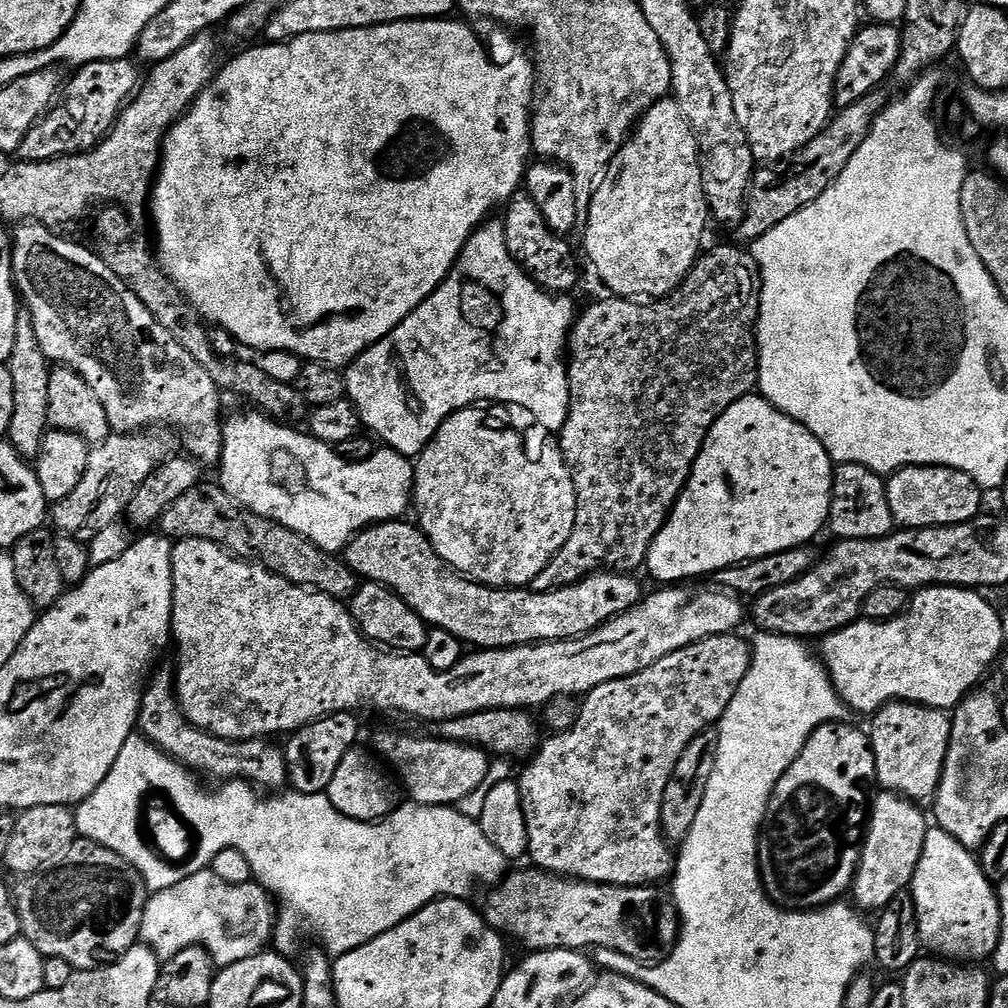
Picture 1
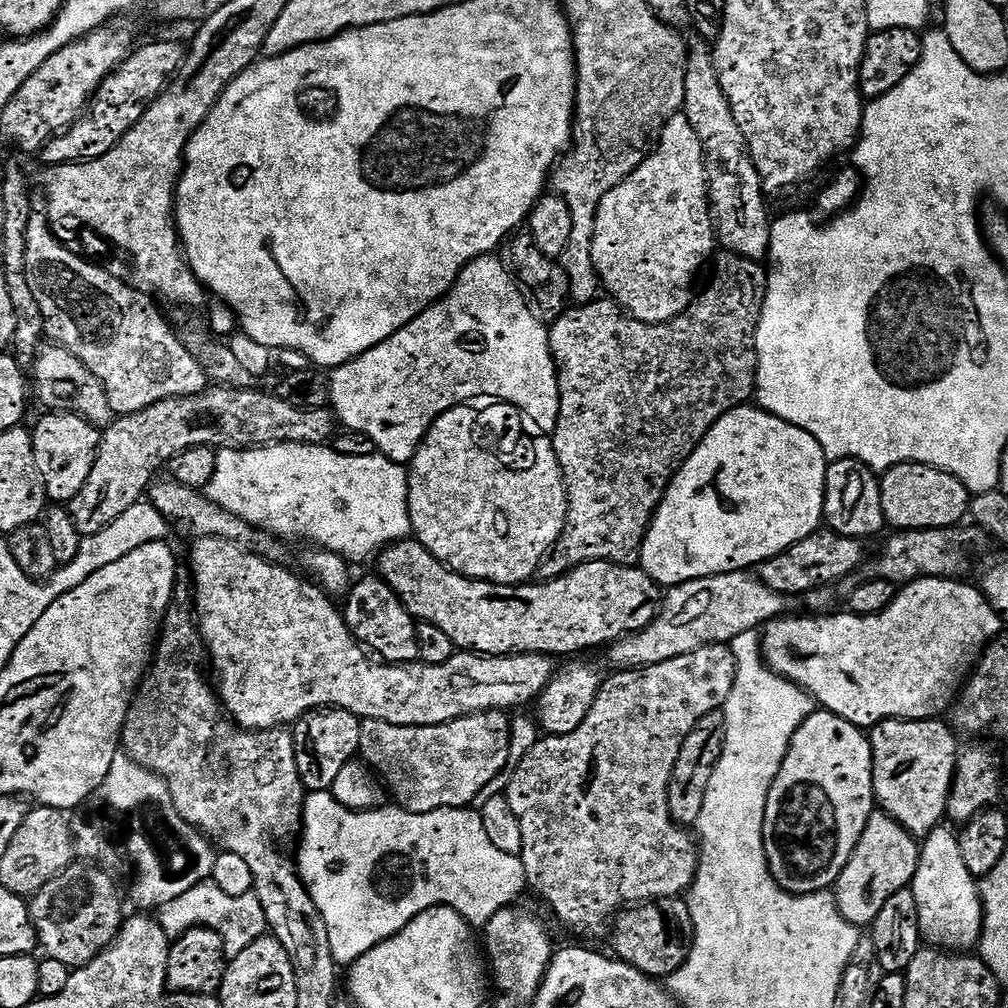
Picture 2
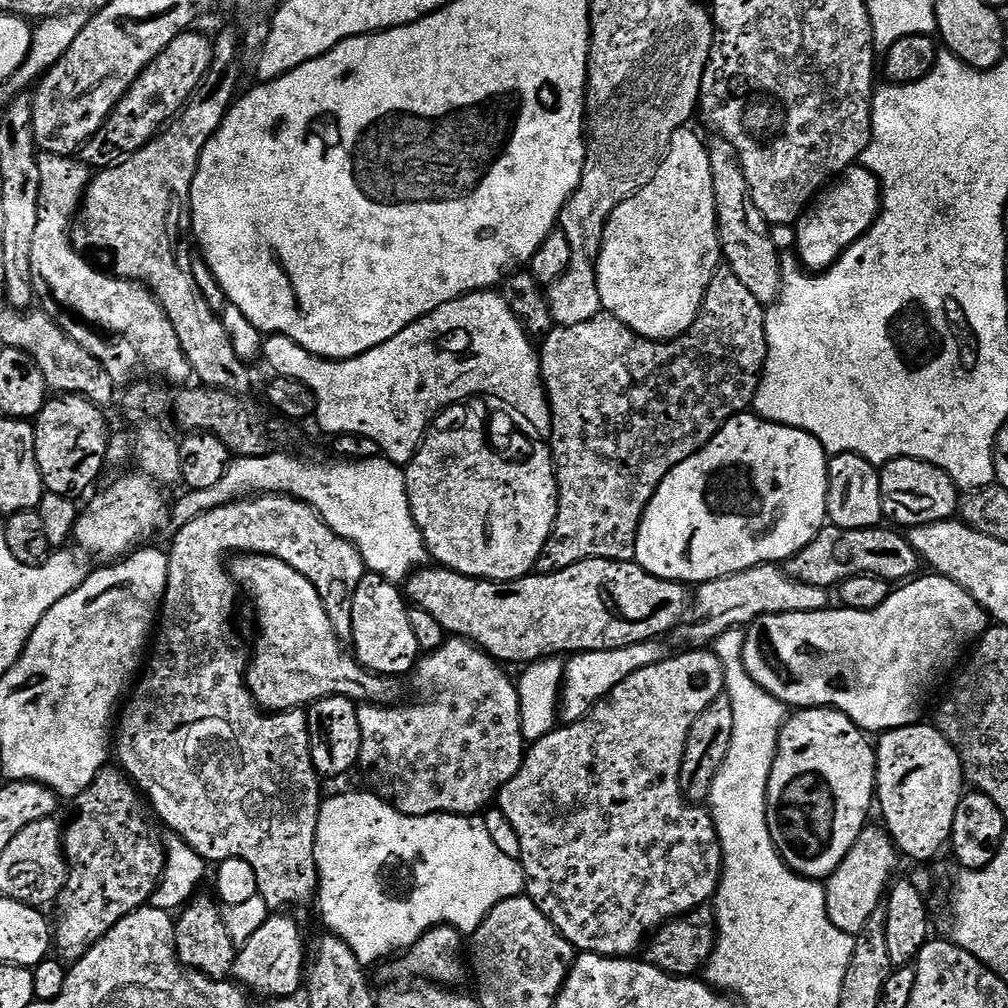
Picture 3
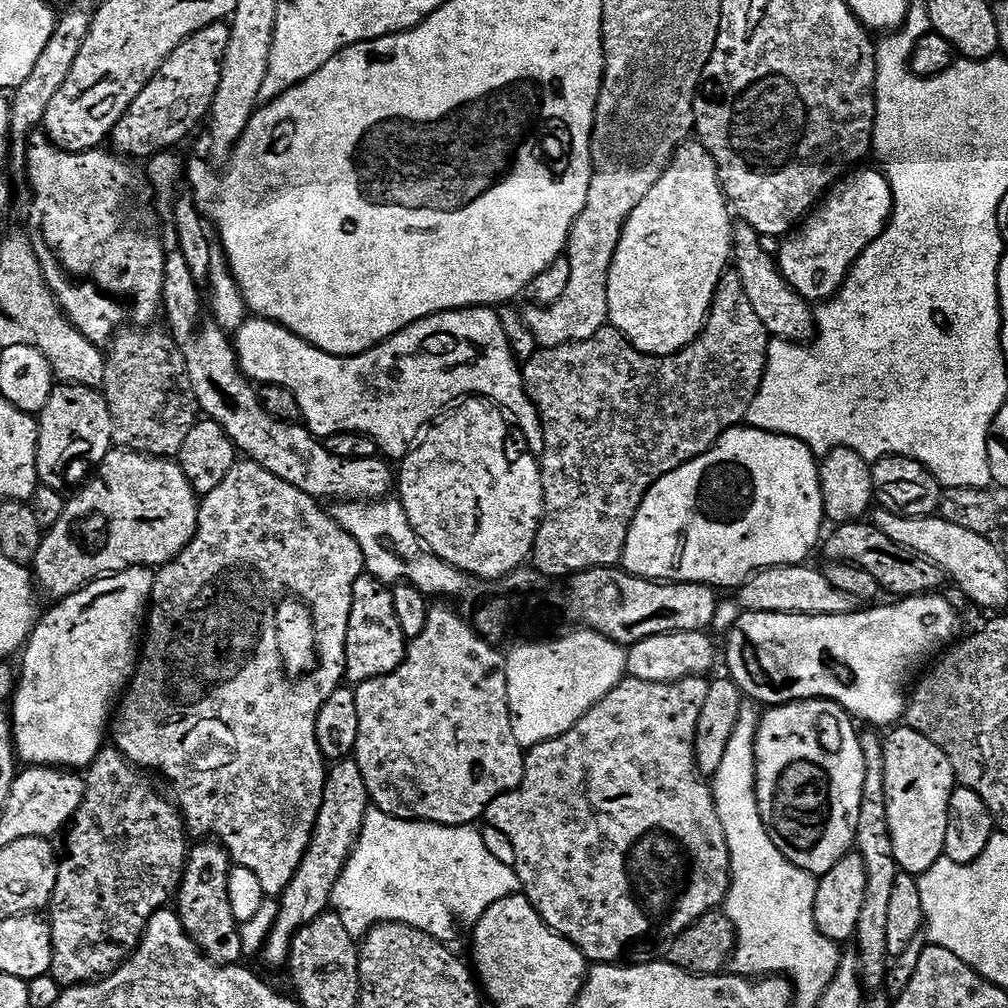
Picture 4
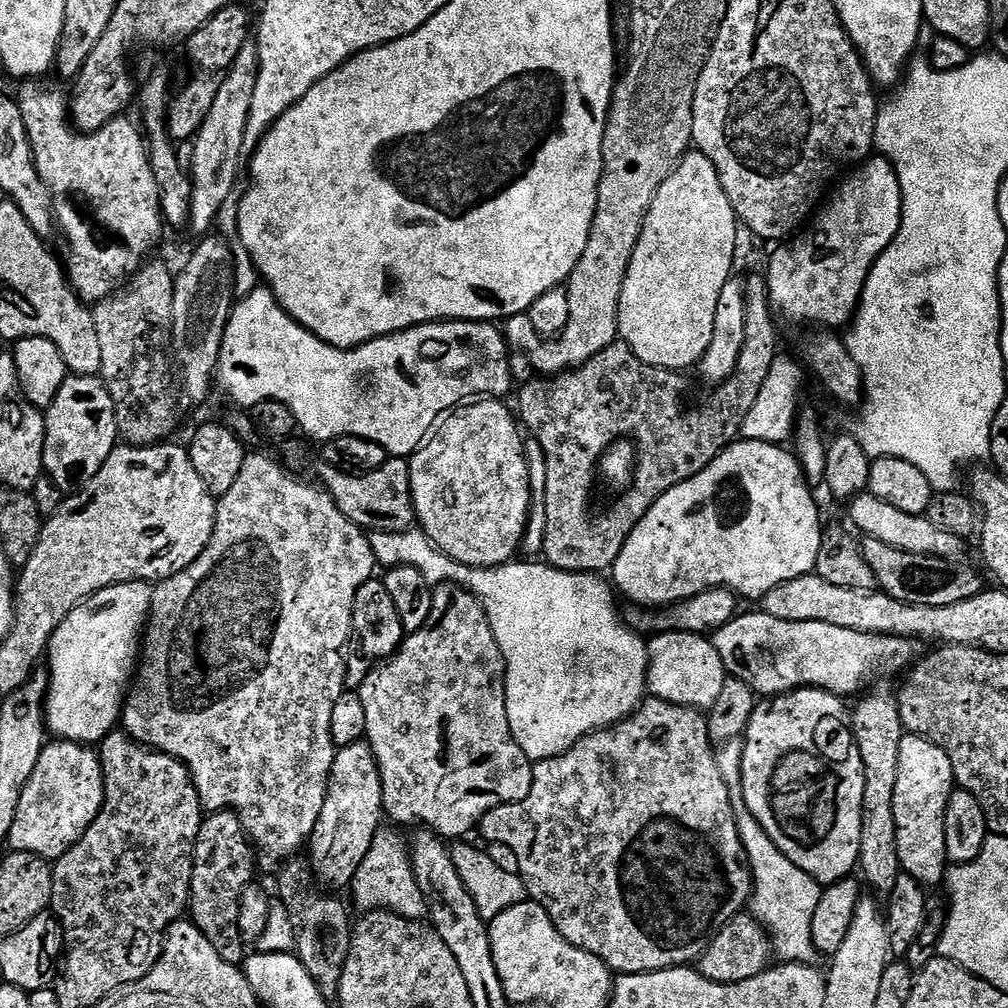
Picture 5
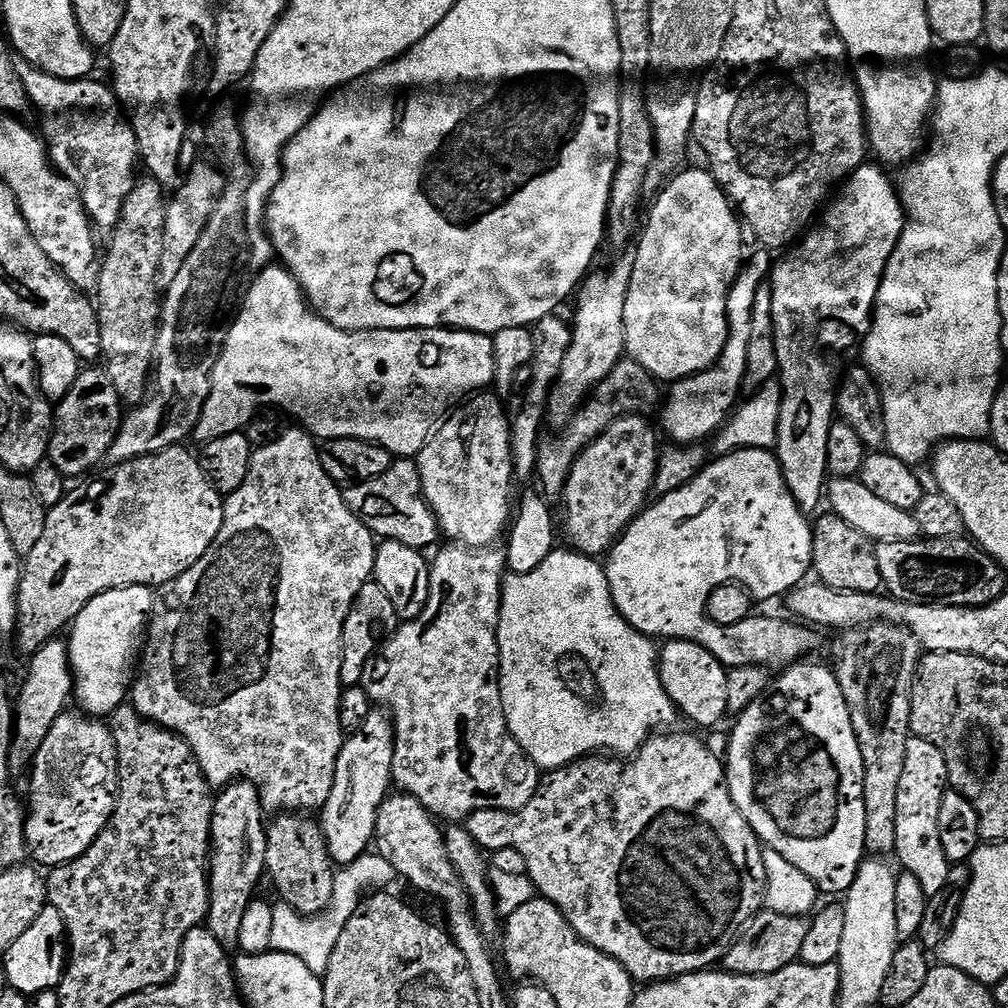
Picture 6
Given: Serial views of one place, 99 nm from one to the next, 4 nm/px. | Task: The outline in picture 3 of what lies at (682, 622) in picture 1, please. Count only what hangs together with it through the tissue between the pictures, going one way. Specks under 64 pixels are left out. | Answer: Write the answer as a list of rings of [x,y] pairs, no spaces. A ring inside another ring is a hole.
[[[252,556],[244,558],[240,565],[234,568],[234,579],[241,589],[248,591],[252,604],[256,607],[256,620],[260,623],[260,637],[256,640],[256,657],[250,660],[246,673],[248,689],[252,692],[261,709],[269,713],[290,712],[311,706],[323,696],[345,696],[357,702],[388,706],[399,694],[400,688],[395,679],[377,676],[360,667],[351,655],[344,656],[342,641],[337,636],[334,626],[328,617],[324,599],[318,594],[316,587],[311,584],[298,570],[286,566],[274,556]],[[759,564],[745,572],[699,585],[690,604],[690,619],[679,629],[678,635],[688,643],[686,645],[700,650],[715,642],[726,630],[744,628],[764,616],[825,611],[829,607],[828,596],[829,589],[794,582],[777,565]]]

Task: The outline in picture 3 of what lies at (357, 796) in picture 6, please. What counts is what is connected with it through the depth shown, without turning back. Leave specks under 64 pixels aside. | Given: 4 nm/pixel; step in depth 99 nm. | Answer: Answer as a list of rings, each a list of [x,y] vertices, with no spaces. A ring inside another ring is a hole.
[[[272,914],[268,920],[258,930],[258,934],[254,934],[254,938],[250,938],[250,942],[246,942],[236,953],[236,967],[234,976],[237,981],[245,989],[257,992],[260,996],[272,996],[271,998],[292,998],[297,995],[296,991],[301,991],[302,981],[306,976],[306,956],[304,960],[304,936],[300,933],[300,928],[291,920],[288,914]]]

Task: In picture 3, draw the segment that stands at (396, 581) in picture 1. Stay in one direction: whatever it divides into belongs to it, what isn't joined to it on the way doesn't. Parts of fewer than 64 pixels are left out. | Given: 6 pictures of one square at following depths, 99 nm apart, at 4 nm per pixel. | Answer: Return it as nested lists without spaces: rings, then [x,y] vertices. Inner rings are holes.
[[[583,560],[574,566],[566,566],[566,570],[543,574],[529,574],[520,580],[510,580],[507,582],[475,580],[472,576],[463,576],[457,572],[452,572],[449,568],[424,566],[408,577],[406,581],[406,596],[415,607],[426,610],[426,614],[434,614],[434,618],[438,621],[438,626],[442,626],[449,637],[469,640],[476,647],[481,648],[483,652],[487,652],[493,660],[503,662],[505,665],[520,664],[519,666],[527,666],[545,658],[560,658],[565,655],[563,652],[575,654],[590,651],[612,651],[615,648],[634,646],[647,640],[664,638],[664,635],[671,628],[676,630],[681,627],[682,621],[685,619],[686,613],[690,608],[690,592],[685,585],[678,584],[674,580],[658,578],[635,562],[621,562],[618,560]]]

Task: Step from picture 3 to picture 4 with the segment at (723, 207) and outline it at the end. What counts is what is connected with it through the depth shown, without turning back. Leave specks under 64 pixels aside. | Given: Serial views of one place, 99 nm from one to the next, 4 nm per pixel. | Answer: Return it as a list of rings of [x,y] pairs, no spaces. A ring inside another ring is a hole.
[[[740,222],[732,230],[732,260],[734,271],[742,278],[746,286],[746,296],[750,304],[762,318],[769,337],[777,340],[788,340],[792,344],[808,344],[816,339],[816,313],[813,305],[798,295],[790,282],[780,273],[777,257],[764,249],[765,241],[748,223]]]

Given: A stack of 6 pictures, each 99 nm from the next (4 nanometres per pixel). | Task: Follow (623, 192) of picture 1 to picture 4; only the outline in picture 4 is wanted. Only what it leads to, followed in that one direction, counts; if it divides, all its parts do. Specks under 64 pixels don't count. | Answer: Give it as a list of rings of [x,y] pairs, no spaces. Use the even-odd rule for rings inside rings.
[[[685,142],[676,150],[675,156],[668,164],[668,169],[654,182],[650,194],[634,206],[626,226],[622,230],[622,238],[618,242],[618,250],[614,250],[614,262],[610,266],[610,282],[608,283],[608,319],[611,327],[618,331],[640,352],[645,352],[647,356],[672,356],[680,352],[686,346],[690,346],[700,337],[704,330],[704,325],[708,322],[708,311],[712,309],[712,299],[716,293],[716,288],[720,285],[720,280],[725,272],[729,271],[732,260],[732,230],[734,227],[733,213],[730,211],[730,201],[724,195],[724,185],[720,182],[720,171],[716,168],[714,158],[706,150],[706,146],[699,142]]]

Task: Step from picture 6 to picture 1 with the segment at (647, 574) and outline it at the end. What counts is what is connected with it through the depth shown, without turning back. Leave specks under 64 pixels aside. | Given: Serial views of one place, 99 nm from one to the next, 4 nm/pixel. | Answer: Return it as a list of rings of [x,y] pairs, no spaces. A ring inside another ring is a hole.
[[[760,394],[742,397],[708,431],[686,486],[650,546],[646,569],[654,579],[664,580],[660,582],[688,582],[695,572],[718,574],[729,564],[745,564],[754,558],[766,558],[766,554],[811,545],[828,522],[833,471],[827,450],[806,425],[780,412]]]

